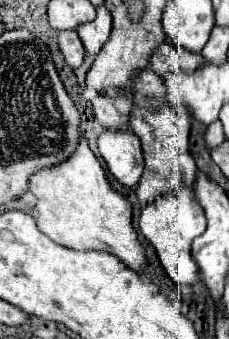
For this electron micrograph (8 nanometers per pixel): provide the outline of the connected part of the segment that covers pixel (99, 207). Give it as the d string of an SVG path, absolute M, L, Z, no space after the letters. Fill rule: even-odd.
M82 136L78 150L70 160L42 170L30 178L30 192L38 198L34 218L38 228L56 244L76 250L100 250L118 256L132 272L142 276L146 252L132 226L132 206L124 194L112 188L98 158Z

